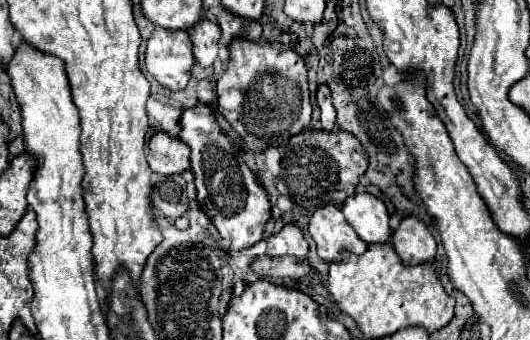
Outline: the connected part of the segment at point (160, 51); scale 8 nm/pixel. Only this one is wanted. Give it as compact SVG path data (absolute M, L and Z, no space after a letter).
M156 28L146 48L146 70L170 90L184 90L194 64L192 42L184 30Z

